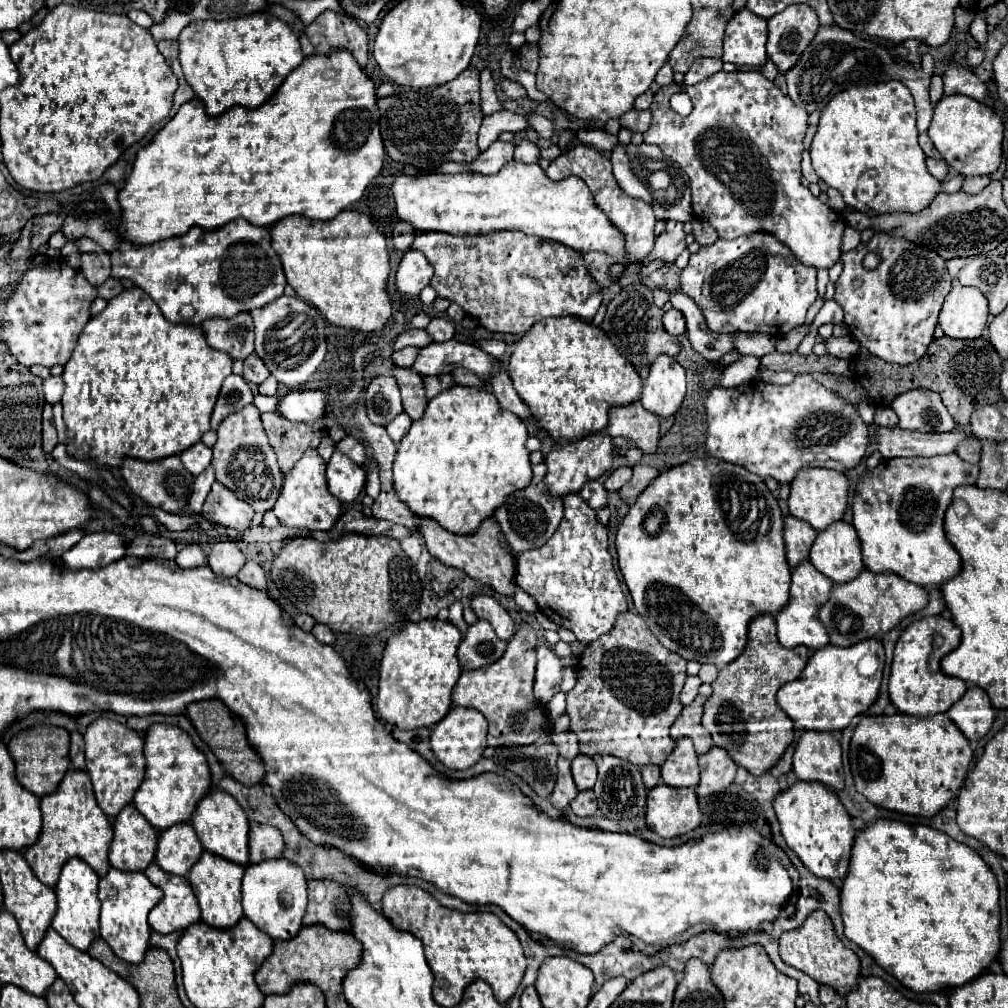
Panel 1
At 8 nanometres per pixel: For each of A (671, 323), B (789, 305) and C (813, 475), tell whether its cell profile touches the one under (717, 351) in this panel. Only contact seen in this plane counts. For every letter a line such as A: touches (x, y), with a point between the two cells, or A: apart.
A: touches (684, 317)
B: touches (703, 314)
C: apart

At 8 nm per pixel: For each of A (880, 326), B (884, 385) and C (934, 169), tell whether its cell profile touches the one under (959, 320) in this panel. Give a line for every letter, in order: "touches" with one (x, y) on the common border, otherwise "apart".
A: touches (943, 302)
B: touches (962, 338)
C: apart

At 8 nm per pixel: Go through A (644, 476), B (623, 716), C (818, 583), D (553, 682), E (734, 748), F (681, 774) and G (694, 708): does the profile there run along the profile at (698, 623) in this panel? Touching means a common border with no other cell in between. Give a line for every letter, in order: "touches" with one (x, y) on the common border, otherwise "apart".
A: touches (645, 488)
B: touches (657, 637)
C: touches (789, 594)
D: apart
E: touches (747, 637)
F: apart
G: apart

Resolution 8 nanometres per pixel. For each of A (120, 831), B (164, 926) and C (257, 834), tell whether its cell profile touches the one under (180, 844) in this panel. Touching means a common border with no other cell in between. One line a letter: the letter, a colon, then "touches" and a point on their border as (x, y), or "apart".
A: touches (156, 846)
B: touches (167, 871)
C: apart

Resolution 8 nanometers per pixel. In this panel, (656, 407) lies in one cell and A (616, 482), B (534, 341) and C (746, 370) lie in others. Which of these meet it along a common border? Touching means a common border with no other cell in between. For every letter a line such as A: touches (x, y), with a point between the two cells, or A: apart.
A: apart
B: touches (641, 389)
C: apart

